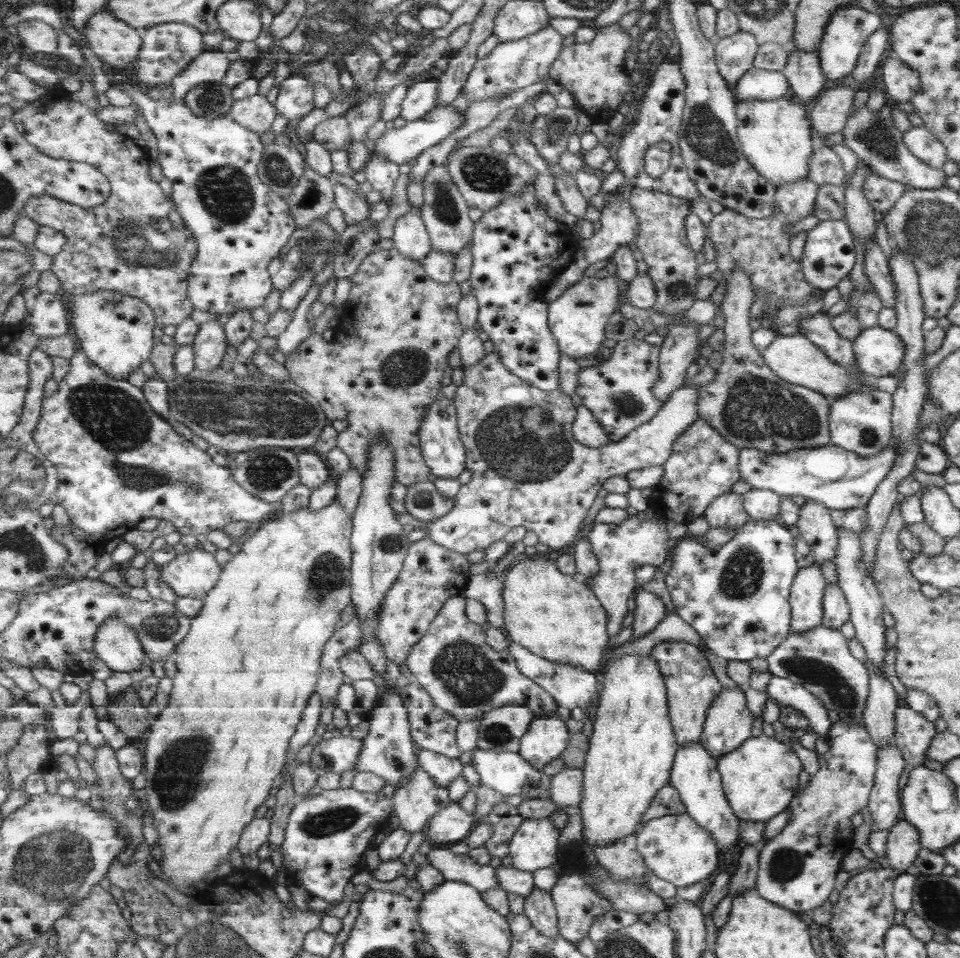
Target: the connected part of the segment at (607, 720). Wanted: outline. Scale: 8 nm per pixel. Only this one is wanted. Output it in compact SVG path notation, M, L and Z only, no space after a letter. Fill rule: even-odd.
M651 652L646 655L642 653L632 653L630 655L624 655L619 659L612 659L608 661L606 670L601 675L603 679L604 688L597 701L597 713L596 722L594 724L594 732L591 737L591 748L587 758L586 768L584 768L585 780L584 780L584 803L580 806L582 809L582 815L584 819L584 836L586 844L591 849L599 848L599 846L609 846L616 840L627 838L628 836L636 836L638 828L641 827L641 820L650 811L651 805L654 800L657 799L658 793L671 784L673 768L677 754L681 750L681 745L677 739L677 732L674 728L672 720L672 712L670 708L670 699L668 692L668 683L666 683L666 676L662 673L662 667L660 667L660 661L656 657L650 655Z

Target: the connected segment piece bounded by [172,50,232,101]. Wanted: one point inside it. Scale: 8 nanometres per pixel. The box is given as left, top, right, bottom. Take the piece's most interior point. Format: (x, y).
(212, 66)

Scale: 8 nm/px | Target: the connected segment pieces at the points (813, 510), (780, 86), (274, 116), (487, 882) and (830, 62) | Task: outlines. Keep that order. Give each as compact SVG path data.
M807 499L799 508L798 522L795 524L799 536L810 544L814 565L818 567L828 560L832 561L838 546L838 529L829 511L820 502Z
M752 67L738 79L734 92L740 101L773 101L784 97L788 88L788 81L782 72Z
M256 93L245 99L237 100L231 110L231 117L254 132L272 131L278 120L279 108L268 100L267 95Z
M438 846L422 859L427 860L435 868L442 870L448 881L473 886L483 893L490 890L490 888L502 887L498 875L498 862L482 865L473 860L469 854L456 854L456 852L445 846Z
M856 5L844 6L844 8L836 10L836 12L832 14L830 22L828 22L826 28L824 28L820 48L817 50L820 66L826 80L832 83L839 83L844 76L848 76L858 62L858 57L860 56L864 42L866 42L868 36L872 36L882 24L878 12L867 11Z

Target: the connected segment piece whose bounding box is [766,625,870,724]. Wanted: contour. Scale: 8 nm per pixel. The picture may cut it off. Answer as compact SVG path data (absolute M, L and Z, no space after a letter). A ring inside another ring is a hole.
M816 626L806 632L790 632L778 648L766 658L771 675L801 684L808 692L820 698L826 709L838 712L839 722L863 724L866 698L870 694L870 673L866 665L848 649L847 639L839 630Z

